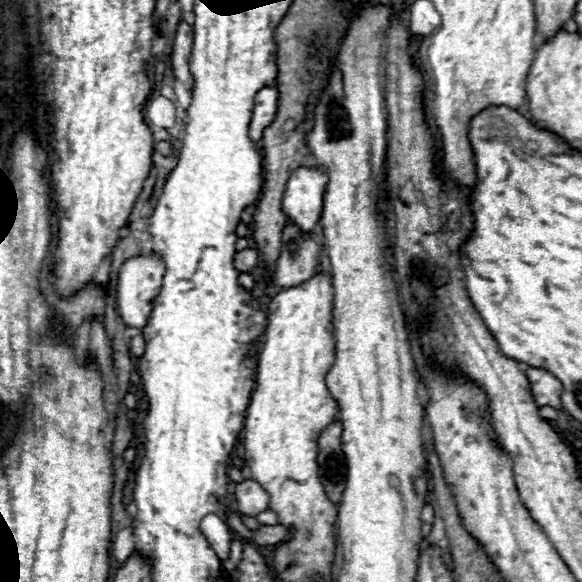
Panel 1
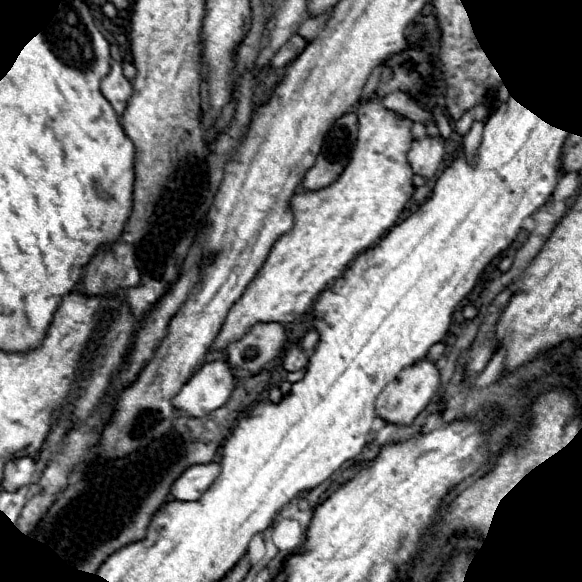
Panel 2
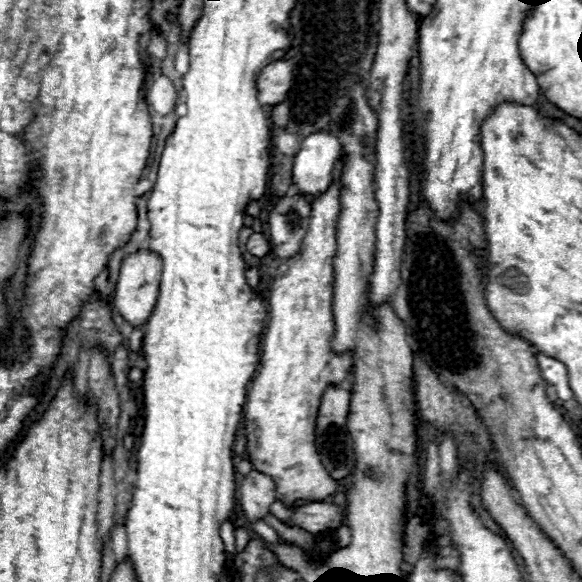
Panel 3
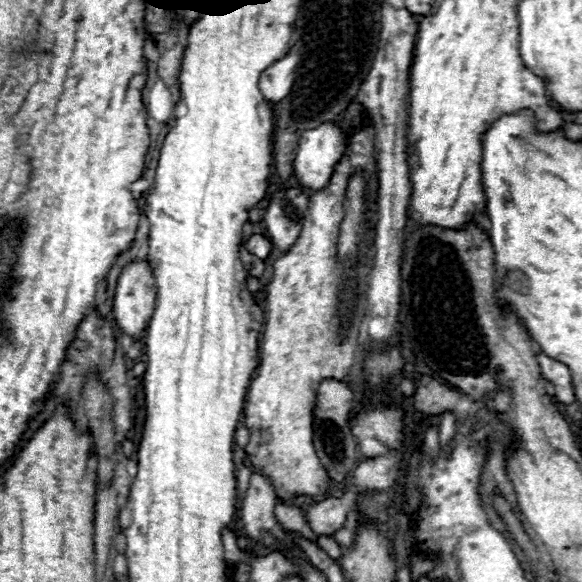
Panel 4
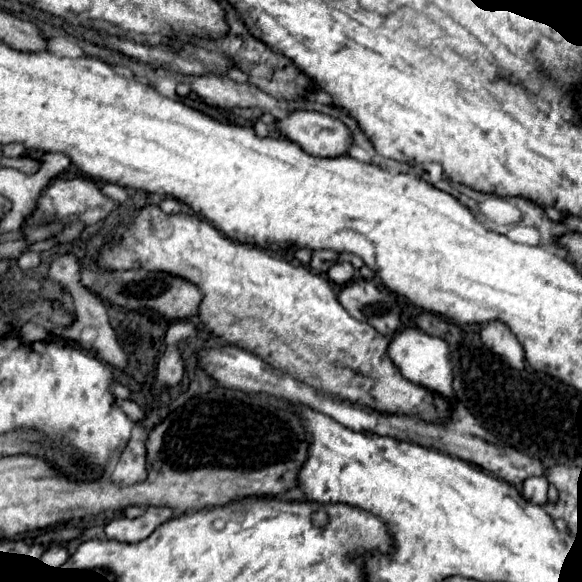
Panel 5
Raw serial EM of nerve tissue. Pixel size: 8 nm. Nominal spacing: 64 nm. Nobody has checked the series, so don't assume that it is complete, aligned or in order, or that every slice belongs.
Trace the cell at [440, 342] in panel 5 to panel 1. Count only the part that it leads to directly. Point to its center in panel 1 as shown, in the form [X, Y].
[303, 200]

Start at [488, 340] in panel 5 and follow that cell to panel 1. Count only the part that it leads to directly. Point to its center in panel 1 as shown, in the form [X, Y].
[266, 101]

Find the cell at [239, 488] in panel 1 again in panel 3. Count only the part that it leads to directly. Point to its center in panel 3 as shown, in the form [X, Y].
[257, 490]

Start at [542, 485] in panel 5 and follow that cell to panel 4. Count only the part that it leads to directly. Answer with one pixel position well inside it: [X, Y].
[419, 2]

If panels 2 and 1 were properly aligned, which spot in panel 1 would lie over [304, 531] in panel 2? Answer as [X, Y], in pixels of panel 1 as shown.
[148, 126]

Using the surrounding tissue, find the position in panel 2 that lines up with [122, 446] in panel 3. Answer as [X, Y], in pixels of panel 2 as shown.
[516, 261]

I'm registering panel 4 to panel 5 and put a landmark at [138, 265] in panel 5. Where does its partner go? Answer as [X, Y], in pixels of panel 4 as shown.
[307, 445]

